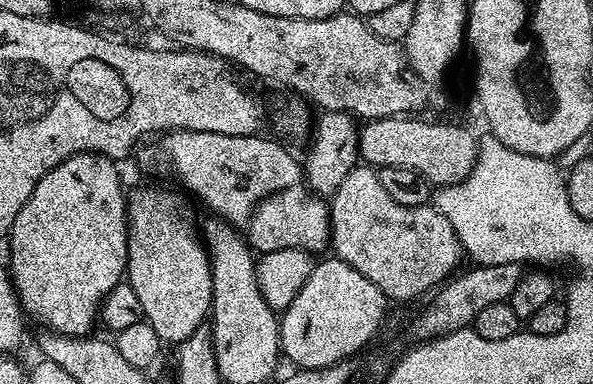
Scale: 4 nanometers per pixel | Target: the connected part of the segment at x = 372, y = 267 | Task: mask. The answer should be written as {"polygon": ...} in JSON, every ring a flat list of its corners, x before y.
{"polygon":[[368,165,354,167,351,173,347,173,347,177,343,177,343,185,339,185,328,204,332,254,338,259,344,259,347,265,359,269,359,273,363,273,371,285,385,294,386,300,413,299,424,291,432,292,458,270,457,262,463,259,463,252,459,237,455,237,455,229,451,229,451,221,447,221,447,217,443,217,443,213,439,213,432,205,412,207,391,201,387,189,379,185,374,168]]}

